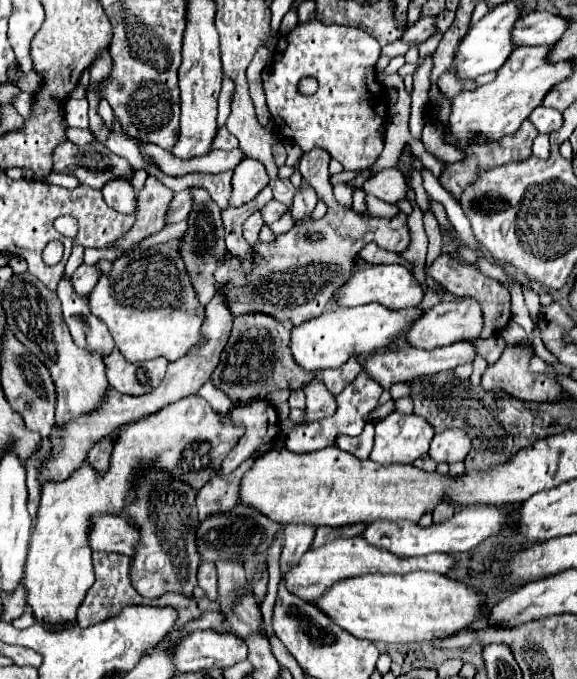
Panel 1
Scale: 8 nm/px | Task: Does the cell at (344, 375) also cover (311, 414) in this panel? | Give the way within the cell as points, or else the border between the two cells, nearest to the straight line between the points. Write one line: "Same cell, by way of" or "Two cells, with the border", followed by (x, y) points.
Two cells, with the border (320, 372), (321, 381), (326, 385), (328, 392), (330, 392), (330, 394), (332, 394), (332, 396), (335, 396), (336, 398)

